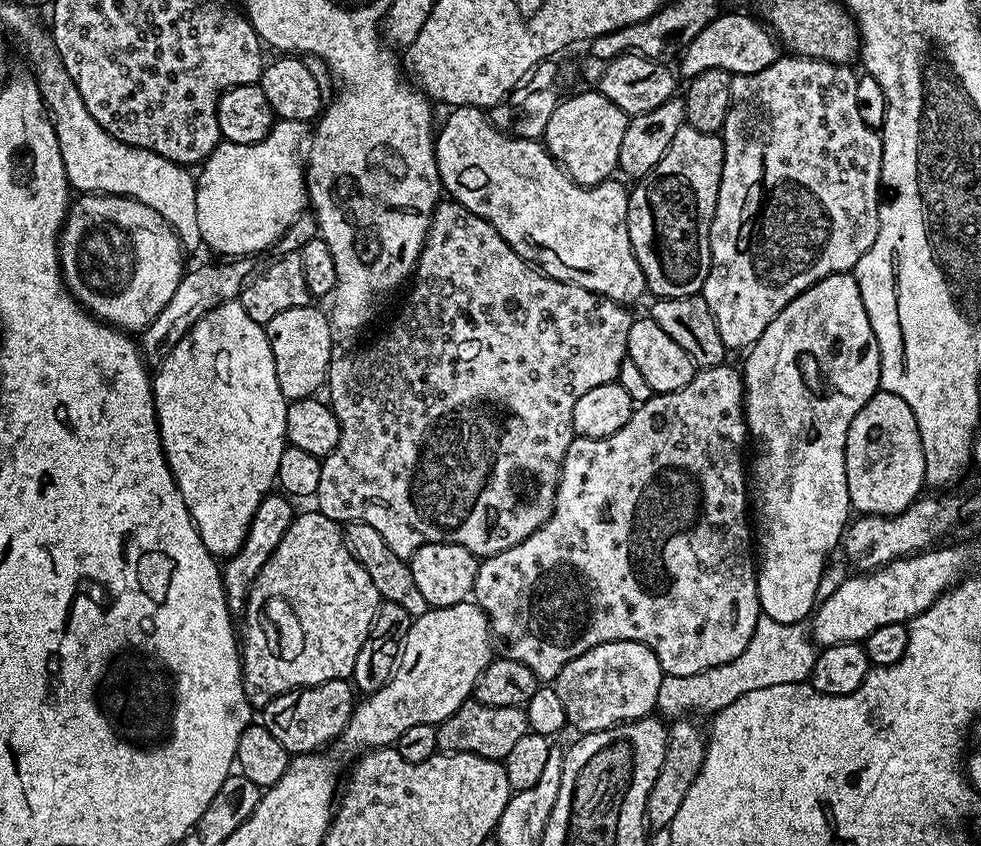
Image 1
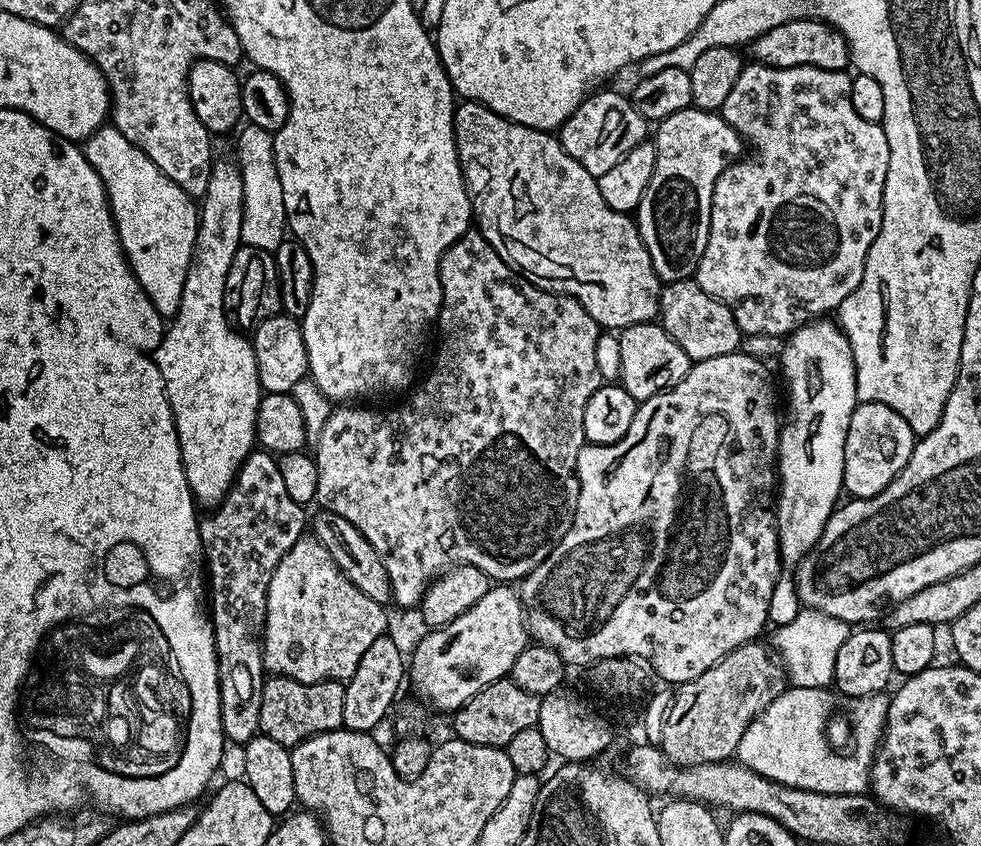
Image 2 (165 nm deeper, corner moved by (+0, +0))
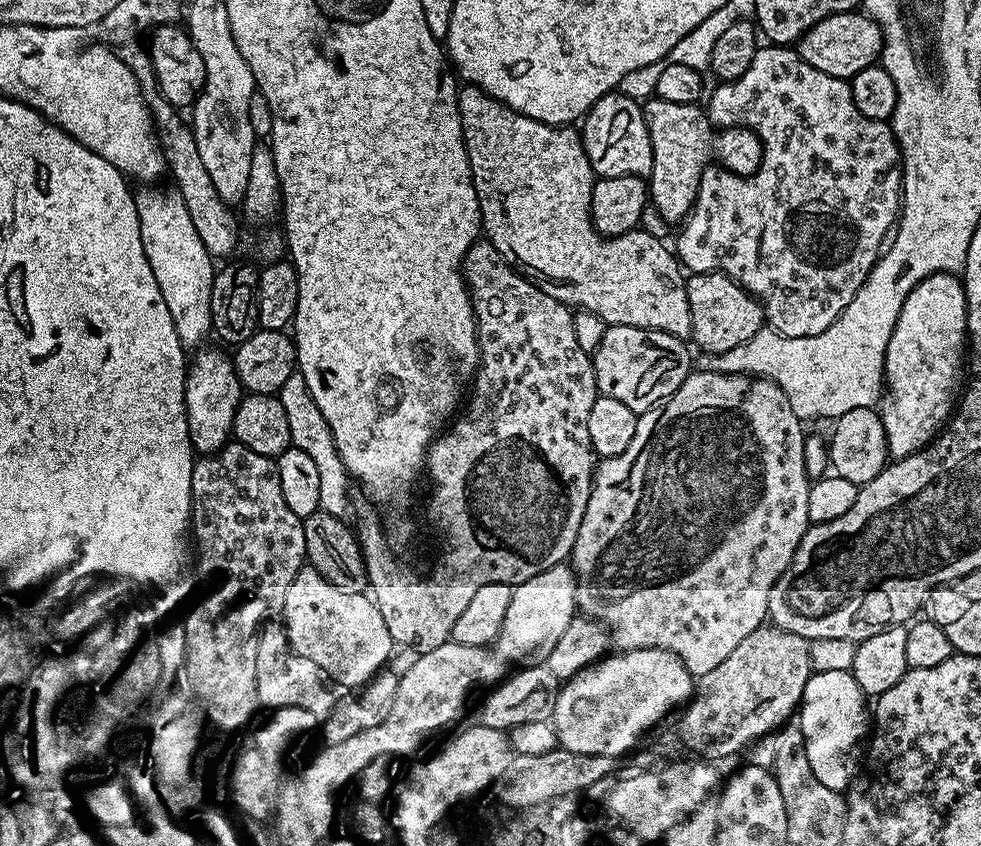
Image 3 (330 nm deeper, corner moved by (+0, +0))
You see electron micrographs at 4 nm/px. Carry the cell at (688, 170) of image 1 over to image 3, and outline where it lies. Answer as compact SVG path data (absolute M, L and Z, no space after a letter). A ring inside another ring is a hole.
M659 98L643 101L644 119L648 121L648 133L652 143L652 172L646 178L651 207L668 224L679 225L688 219L688 213L696 205L696 195L702 174L715 161L719 167L728 168L739 176L753 176L760 169L764 157L762 142L748 128L722 128L717 130L708 119L707 111L699 103L683 104L666 102Z

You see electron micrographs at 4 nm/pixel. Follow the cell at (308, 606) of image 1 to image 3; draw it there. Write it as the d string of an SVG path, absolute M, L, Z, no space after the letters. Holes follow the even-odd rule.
M311 566L301 568L300 573L290 582L290 590L286 590L286 602L282 613L282 625L288 634L288 642L295 655L310 658L317 666L322 666L330 678L342 682L350 690L359 689L368 683L377 672L385 667L388 655L394 651L390 638L390 630L386 630L386 622L382 622L382 614L378 614L378 606L372 601L371 595L364 592L347 592L338 590L318 570Z

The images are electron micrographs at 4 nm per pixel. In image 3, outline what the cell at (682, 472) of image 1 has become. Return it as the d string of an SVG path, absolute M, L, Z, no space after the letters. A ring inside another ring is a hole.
M693 370L667 400L639 413L630 446L626 446L622 454L605 456L595 465L590 502L586 506L582 526L578 526L578 538L570 557L572 574L576 577L576 607L583 615L600 621L608 629L613 649L629 652L661 648L673 652L684 663L686 670L699 678L702 674L710 674L714 666L719 666L738 647L742 638L754 634L754 630L768 620L770 590L774 590L778 578L786 566L790 566L810 527L810 477L804 461L804 428L794 410L790 410L786 394L782 394L774 381L738 372Z

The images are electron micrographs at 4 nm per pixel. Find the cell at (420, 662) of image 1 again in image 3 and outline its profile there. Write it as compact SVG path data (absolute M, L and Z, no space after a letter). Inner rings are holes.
M567 563L556 564L550 570L513 587L510 606L506 606L506 616L502 618L502 630L494 641L495 651L504 661L512 663L513 660L516 666L531 660L547 661L550 650L554 650L558 638L562 638L562 634L566 634L566 626L570 626L572 617L577 615L577 612L576 577L573 576L571 567Z

